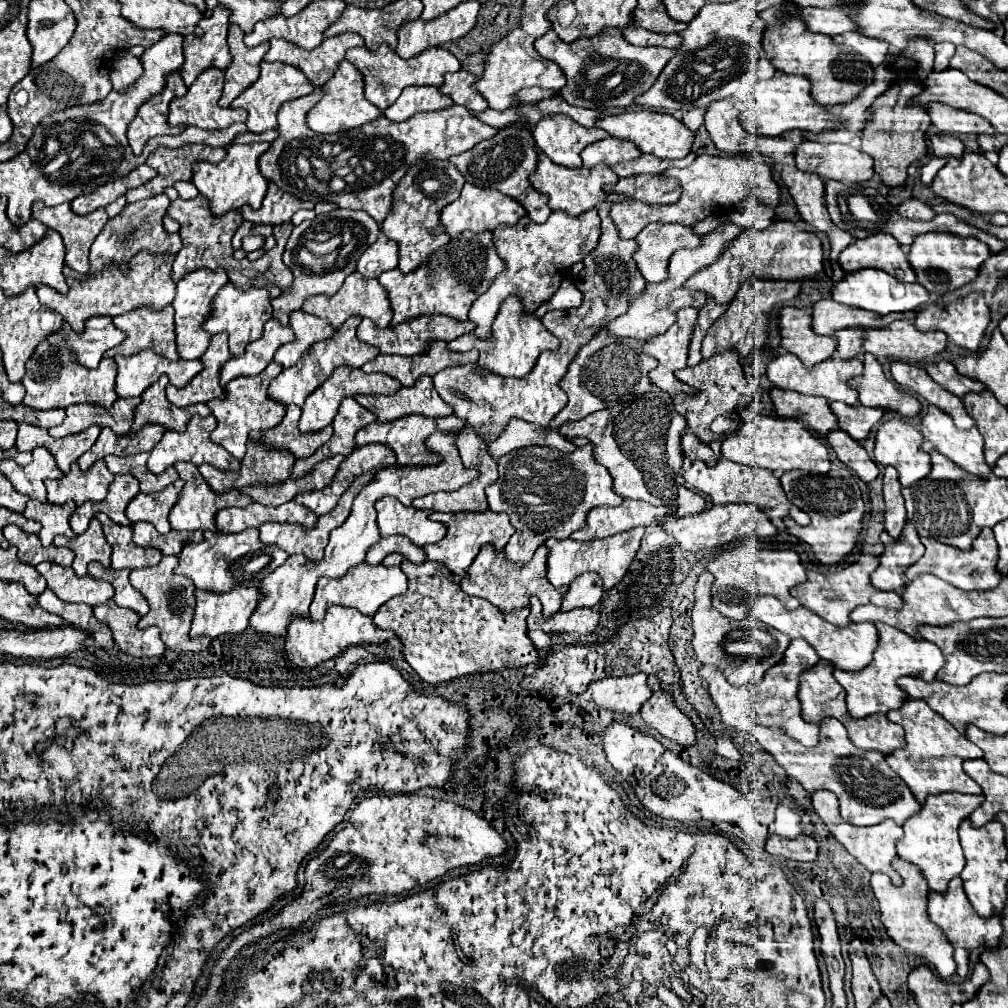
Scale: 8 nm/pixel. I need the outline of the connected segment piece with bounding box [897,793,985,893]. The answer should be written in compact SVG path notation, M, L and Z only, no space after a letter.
M963 793L929 795L921 813L905 821L903 825L905 835L897 843L897 855L921 869L921 873L927 879L929 889L937 893L945 893L947 883L953 877L959 877L961 869L965 867L965 857L963 857L957 829L959 829L959 823L965 817L969 817L983 801L985 801L983 795L963 795Z

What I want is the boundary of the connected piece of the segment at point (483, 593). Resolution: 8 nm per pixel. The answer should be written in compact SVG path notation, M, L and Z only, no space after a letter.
M485 545L485 549L479 551L477 559L469 567L469 575L461 579L461 589L467 595L487 599L489 603L497 605L501 611L529 607L531 595L537 595L543 603L543 613L547 617L555 615L561 609L563 593L567 593L567 589L555 589L547 581L547 547L545 545L539 545L539 549L535 551L533 559L527 565L515 565L503 557L503 549L497 551L493 545Z

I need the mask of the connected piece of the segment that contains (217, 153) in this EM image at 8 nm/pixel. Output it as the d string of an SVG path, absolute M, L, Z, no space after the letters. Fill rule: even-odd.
M185 145L179 149L159 147L147 159L147 165L157 169L157 177L147 181L137 189L129 189L125 193L127 203L137 203L141 199L149 199L157 193L163 193L165 187L175 181L191 179L191 165L195 161L221 161L225 157L225 147L209 147L209 145Z

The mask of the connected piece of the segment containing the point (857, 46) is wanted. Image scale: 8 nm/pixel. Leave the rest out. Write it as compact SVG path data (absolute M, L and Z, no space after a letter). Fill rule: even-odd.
M849 31L842 35L833 36L832 39L839 44L851 47L861 57L865 57L871 65L881 65L887 59L887 43L867 37L858 31Z

